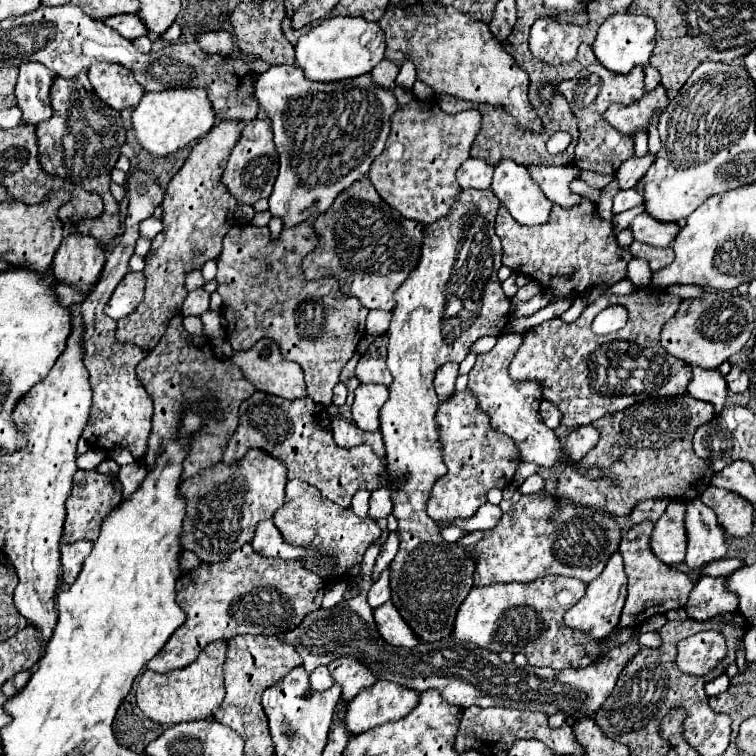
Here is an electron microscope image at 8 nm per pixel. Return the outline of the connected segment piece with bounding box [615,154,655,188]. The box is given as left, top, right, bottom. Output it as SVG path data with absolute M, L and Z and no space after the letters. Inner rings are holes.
M647 154L643 158L631 156L629 160L625 160L621 164L621 168L617 170L617 174L615 174L619 184L621 184L621 188L633 188L637 184L637 180L647 172L647 168L649 168L649 164L653 160L655 160L655 156L651 156L651 154Z

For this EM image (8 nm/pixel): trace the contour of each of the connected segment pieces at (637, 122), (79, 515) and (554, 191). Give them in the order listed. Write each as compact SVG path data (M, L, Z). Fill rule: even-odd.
M659 84L657 88L645 92L641 100L629 106L611 104L603 114L603 120L615 124L615 128L627 136L635 136L637 132L647 132L647 124L651 124L651 116L669 104L667 90Z
M77 470L73 476L73 490L71 496L67 498L67 518L63 524L63 534L61 534L61 544L77 542L77 540L97 540L101 522L105 516L115 510L121 502L121 484L113 476L103 476L97 470Z
M531 166L527 172L531 172L533 180L539 184L541 192L557 202L559 206L575 206L579 204L579 194L569 192L569 182L577 178L575 166Z

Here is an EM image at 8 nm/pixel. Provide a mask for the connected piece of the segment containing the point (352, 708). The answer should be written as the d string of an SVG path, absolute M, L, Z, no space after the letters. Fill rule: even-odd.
M377 680L373 688L367 688L347 704L343 724L349 734L361 734L375 726L401 720L417 704L419 692Z

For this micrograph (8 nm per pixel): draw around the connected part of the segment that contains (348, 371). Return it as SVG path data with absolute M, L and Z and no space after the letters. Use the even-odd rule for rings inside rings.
M353 356L353 358L345 364L345 368L341 370L341 382L347 386L347 392L349 392L349 394L347 394L347 404L345 404L345 406L351 406L351 404L353 404L353 390L361 384L359 378L355 376L355 364L357 364L357 360L359 360L359 358Z

